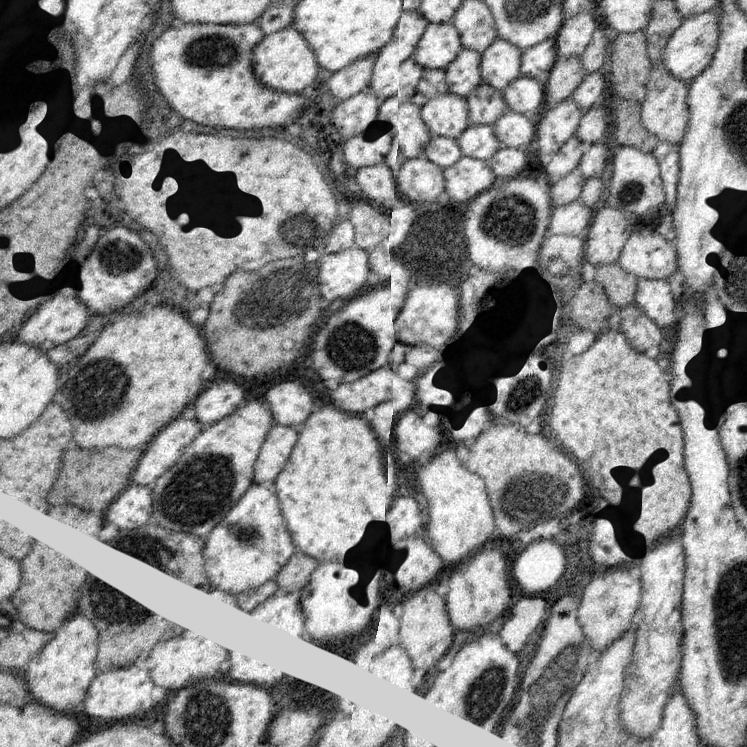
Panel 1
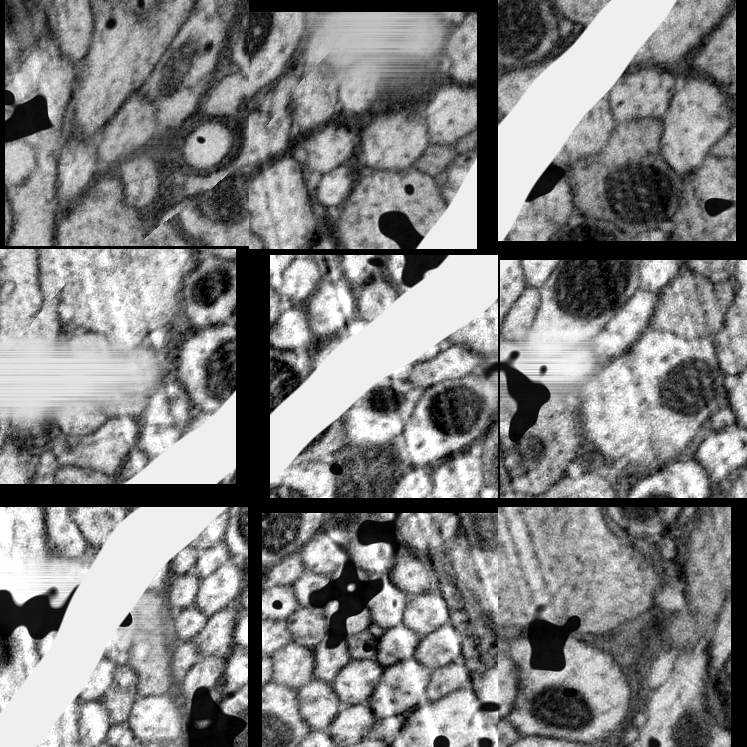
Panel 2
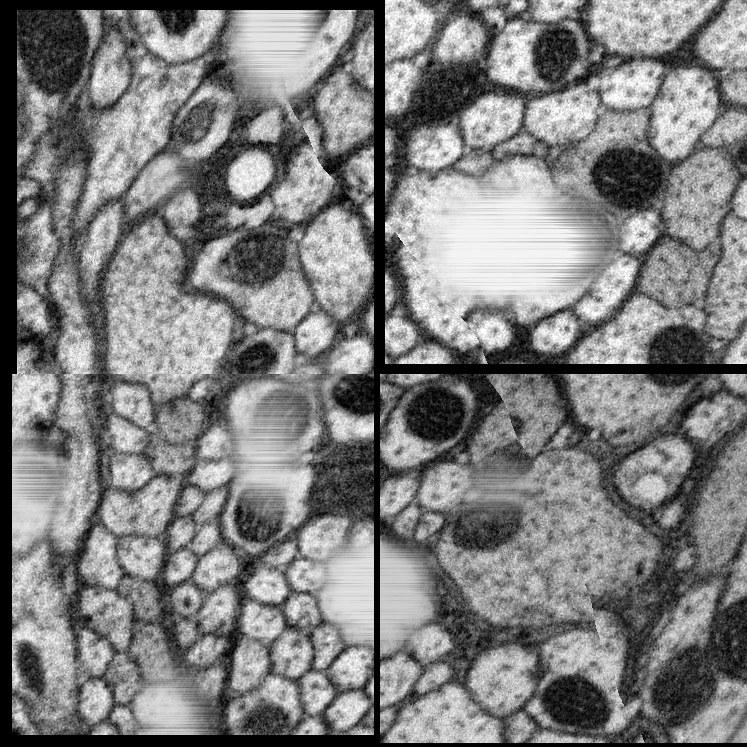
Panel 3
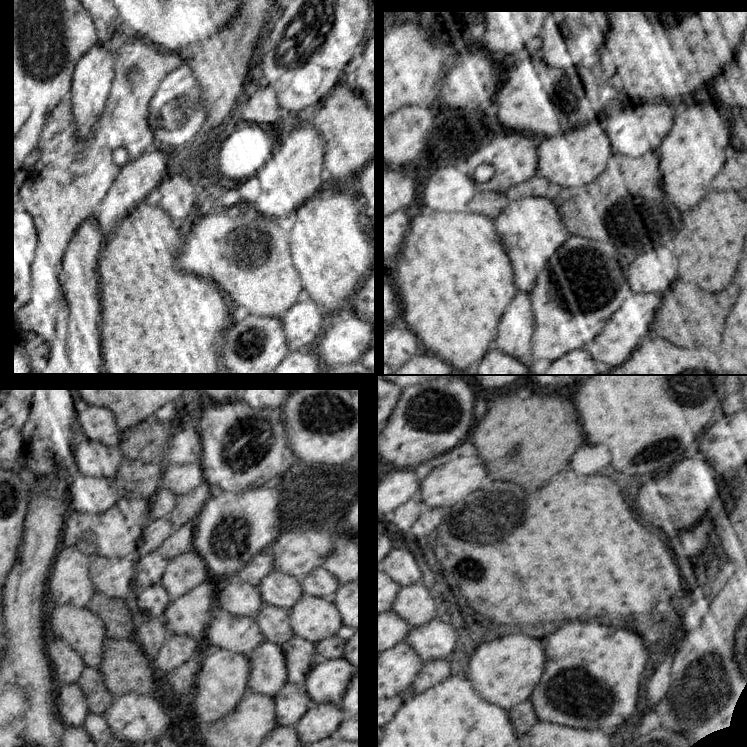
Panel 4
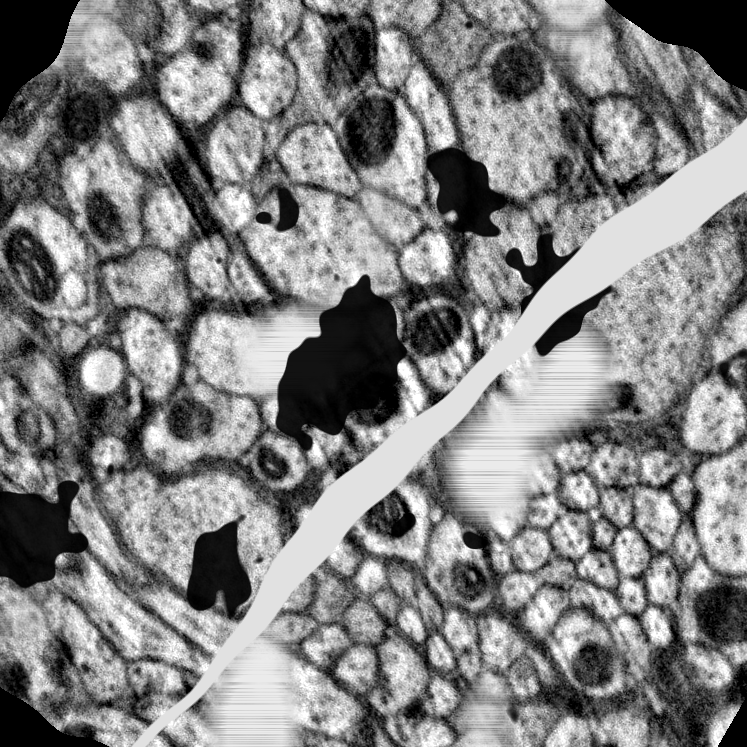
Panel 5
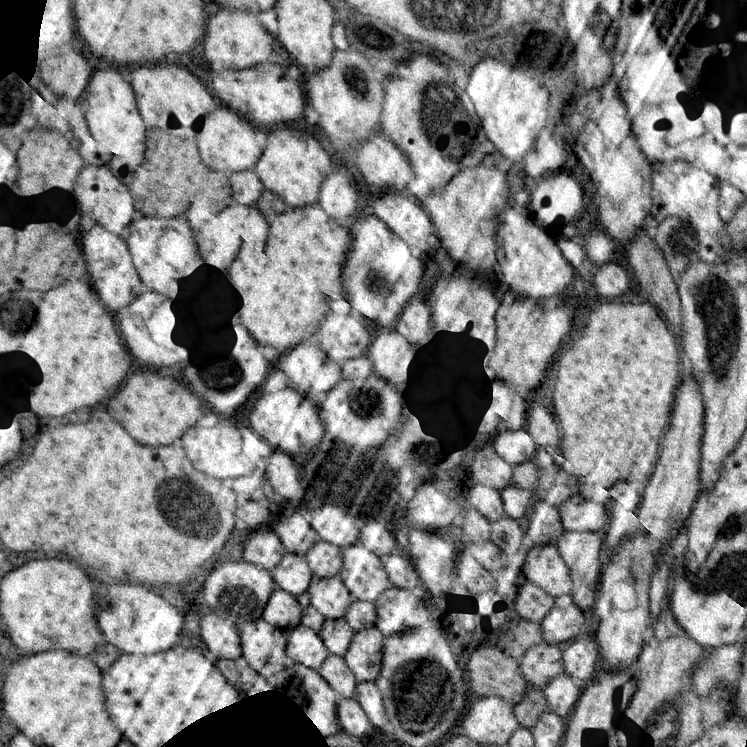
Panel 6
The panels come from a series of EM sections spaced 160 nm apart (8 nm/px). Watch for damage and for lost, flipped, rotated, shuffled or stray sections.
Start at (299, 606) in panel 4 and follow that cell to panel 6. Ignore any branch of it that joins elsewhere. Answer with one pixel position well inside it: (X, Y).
(328, 597)

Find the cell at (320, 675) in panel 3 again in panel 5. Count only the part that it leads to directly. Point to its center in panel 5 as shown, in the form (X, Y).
(631, 594)

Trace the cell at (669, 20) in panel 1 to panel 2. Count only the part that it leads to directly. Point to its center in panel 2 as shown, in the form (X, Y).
(119, 701)

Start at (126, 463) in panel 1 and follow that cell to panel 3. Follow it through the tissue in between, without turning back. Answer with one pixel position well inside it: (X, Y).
(674, 275)

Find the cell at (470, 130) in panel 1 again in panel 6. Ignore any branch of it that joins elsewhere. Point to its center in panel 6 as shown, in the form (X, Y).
(362, 573)

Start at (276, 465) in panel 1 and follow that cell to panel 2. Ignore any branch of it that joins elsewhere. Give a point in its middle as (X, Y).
(516, 325)

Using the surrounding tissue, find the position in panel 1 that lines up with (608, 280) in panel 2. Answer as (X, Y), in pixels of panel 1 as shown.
(180, 486)

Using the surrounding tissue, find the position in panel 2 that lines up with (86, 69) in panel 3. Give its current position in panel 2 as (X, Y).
(48, 45)

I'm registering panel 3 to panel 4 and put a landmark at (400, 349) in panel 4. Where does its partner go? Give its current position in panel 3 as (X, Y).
(409, 341)

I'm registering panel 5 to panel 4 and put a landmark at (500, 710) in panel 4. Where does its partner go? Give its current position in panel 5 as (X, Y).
(740, 452)

